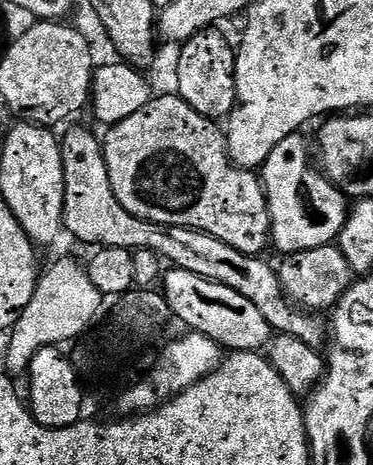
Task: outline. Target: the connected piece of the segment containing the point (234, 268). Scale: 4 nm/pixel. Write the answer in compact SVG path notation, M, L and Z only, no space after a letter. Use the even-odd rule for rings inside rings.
M69 130L60 139L63 156L63 227L66 235L86 242L92 248L110 246L124 250L149 250L164 260L170 267L187 272L195 272L195 276L203 276L203 280L215 280L215 284L227 284L227 288L235 288L239 296L247 296L255 308L263 315L263 320L279 334L299 336L303 344L311 344L318 348L327 342L327 326L320 322L318 315L298 308L285 295L281 286L281 276L264 261L264 257L255 254L244 254L239 248L231 248L231 244L223 244L215 236L202 230L192 230L190 226L157 226L154 222L145 222L141 218L131 216L123 204L115 196L111 188L111 176L107 176L107 160L105 148L100 137L97 138L89 130Z

